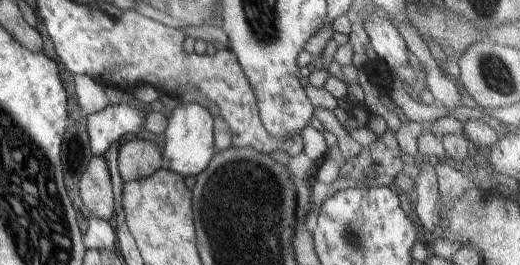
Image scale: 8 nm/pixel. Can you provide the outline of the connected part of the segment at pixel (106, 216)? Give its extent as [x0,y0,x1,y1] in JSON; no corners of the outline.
[80,156,114,221]

